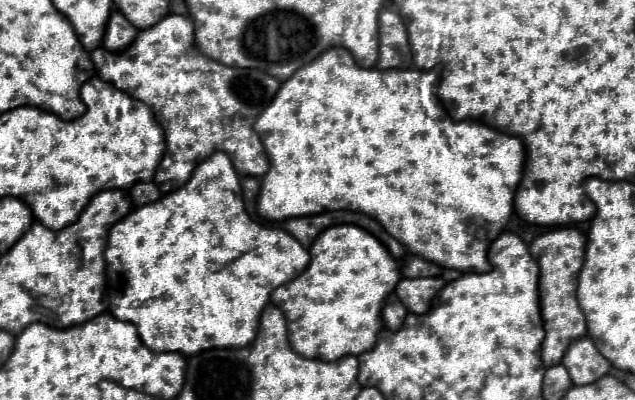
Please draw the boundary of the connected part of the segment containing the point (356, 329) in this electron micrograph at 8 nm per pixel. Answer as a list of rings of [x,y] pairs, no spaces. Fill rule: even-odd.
[[[336,224],[326,228],[310,246],[310,256],[312,260],[308,268],[292,282],[276,288],[270,296],[286,316],[288,340],[292,348],[304,358],[318,360],[338,360],[346,354],[358,356],[366,350],[372,350],[378,332],[384,328],[382,308],[386,304],[386,298],[402,278],[400,264],[376,236],[354,224]]]

